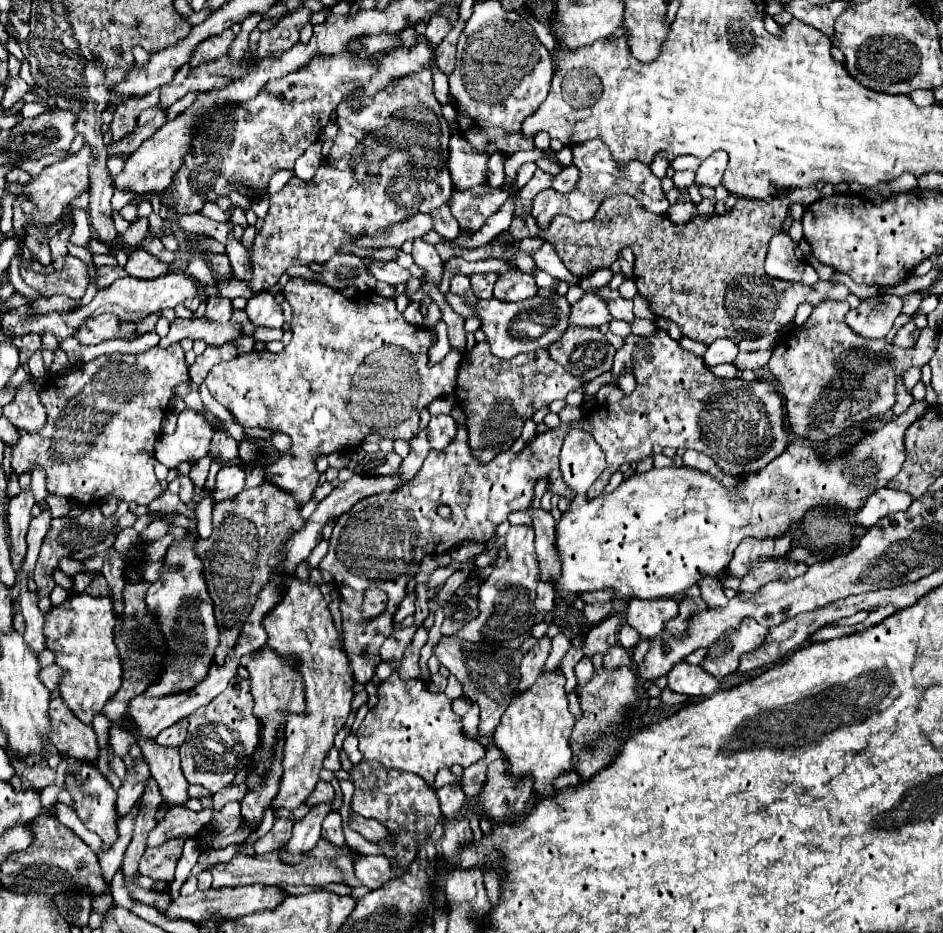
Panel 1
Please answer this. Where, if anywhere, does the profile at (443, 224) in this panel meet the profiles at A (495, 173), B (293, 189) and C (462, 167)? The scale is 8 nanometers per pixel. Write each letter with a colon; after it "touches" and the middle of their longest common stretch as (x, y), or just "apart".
A: apart
B: touches (438, 208)
C: apart

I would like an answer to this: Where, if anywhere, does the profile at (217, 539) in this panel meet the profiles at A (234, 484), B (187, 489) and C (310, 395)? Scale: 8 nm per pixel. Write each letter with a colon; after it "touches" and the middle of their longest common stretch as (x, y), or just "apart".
A: touches (230, 497)
B: apart
C: touches (285, 489)

